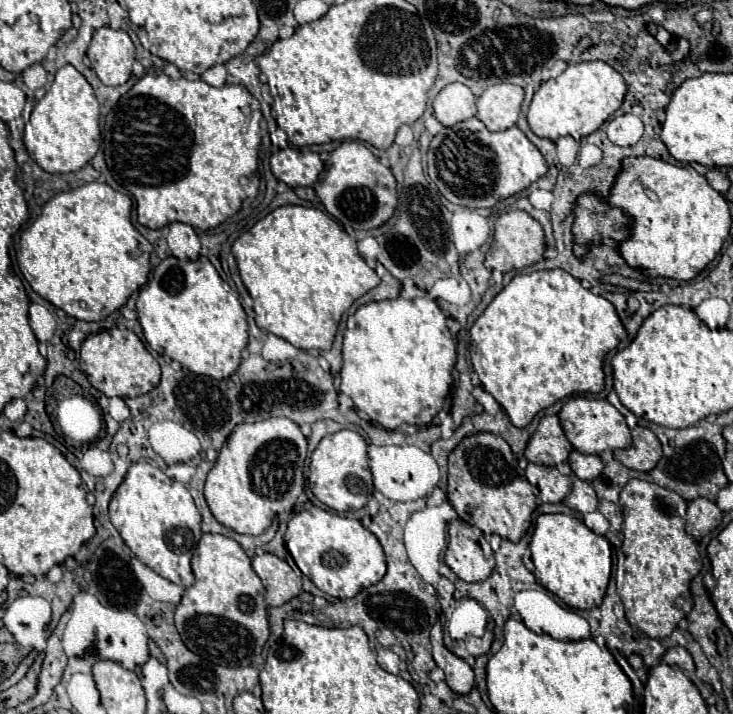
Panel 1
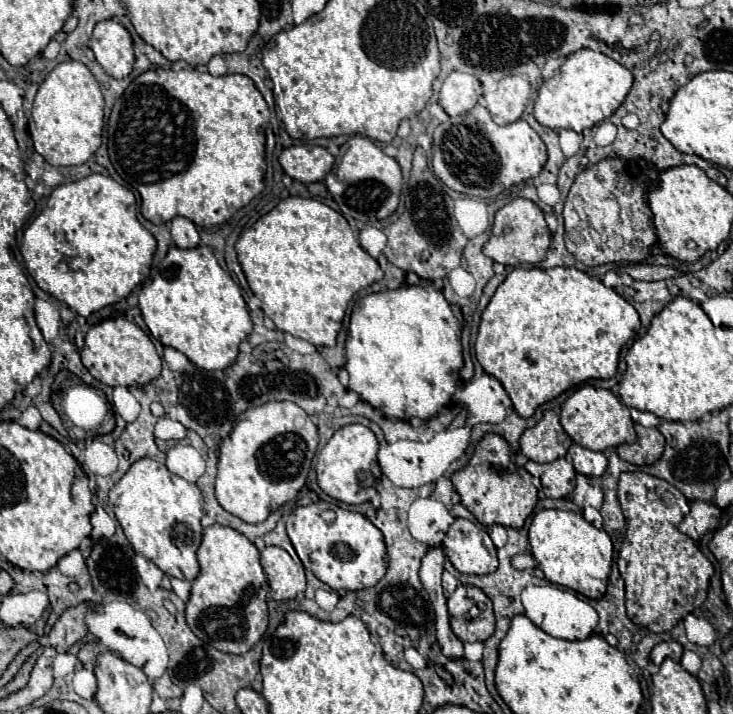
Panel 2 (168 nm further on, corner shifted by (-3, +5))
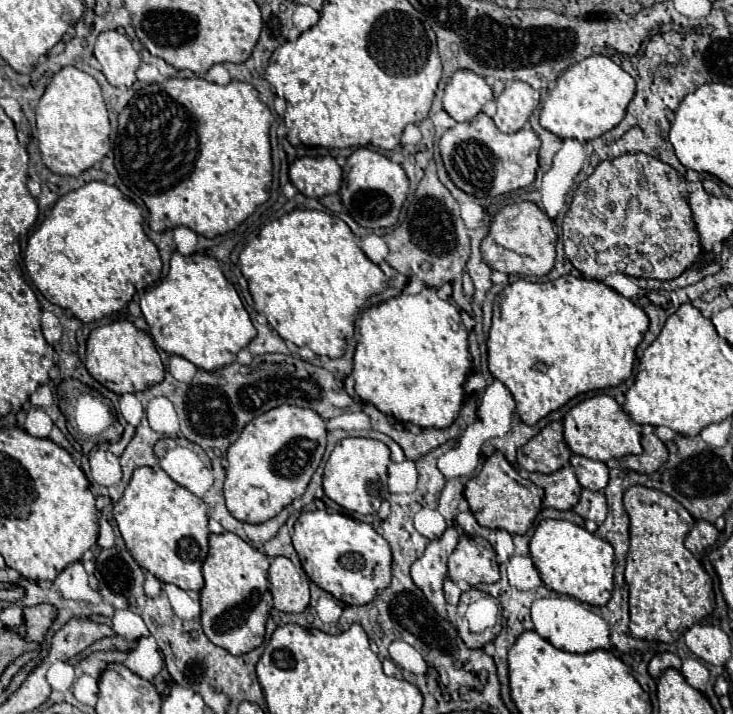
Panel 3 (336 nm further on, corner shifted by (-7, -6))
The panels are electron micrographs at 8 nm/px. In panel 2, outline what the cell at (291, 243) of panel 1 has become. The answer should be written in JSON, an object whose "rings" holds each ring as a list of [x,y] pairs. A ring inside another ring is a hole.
{"rings":[[[291,196],[279,202],[271,212],[261,216],[247,232],[241,234],[235,250],[251,292],[261,300],[265,316],[273,320],[275,328],[303,338],[315,346],[333,348],[337,344],[337,334],[349,300],[359,290],[383,278],[383,270],[379,268],[377,260],[361,248],[359,238],[347,220],[327,204],[313,198]]]}

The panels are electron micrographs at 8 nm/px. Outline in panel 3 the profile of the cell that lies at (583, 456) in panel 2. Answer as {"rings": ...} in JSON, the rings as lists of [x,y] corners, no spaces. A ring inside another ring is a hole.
{"rings":[[[571,455],[571,465],[575,469],[579,483],[585,489],[601,491],[601,489],[607,487],[609,469],[603,461],[593,461],[593,459],[587,459],[587,457],[581,457],[581,455]]]}

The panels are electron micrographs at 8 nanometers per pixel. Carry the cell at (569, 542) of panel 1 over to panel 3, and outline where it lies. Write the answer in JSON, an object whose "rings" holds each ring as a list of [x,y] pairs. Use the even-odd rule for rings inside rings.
{"rings":[[[543,519],[535,529],[529,549],[543,585],[549,591],[571,595],[589,605],[605,605],[611,599],[615,553],[605,539],[571,521]]]}

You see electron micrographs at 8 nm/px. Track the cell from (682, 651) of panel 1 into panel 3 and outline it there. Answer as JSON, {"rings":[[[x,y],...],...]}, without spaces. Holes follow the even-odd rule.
{"rings":[[[659,653],[659,655],[655,655],[653,659],[651,659],[651,663],[649,663],[649,673],[651,673],[651,677],[659,677],[665,669],[669,669],[669,667],[673,667],[673,669],[681,669],[681,659],[675,655],[675,653]]]}

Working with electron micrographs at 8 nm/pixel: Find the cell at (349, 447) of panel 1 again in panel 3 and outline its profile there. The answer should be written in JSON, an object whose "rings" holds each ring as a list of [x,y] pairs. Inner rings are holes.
{"rings":[[[365,437],[341,439],[335,445],[331,457],[327,459],[323,475],[323,491],[331,501],[335,501],[347,511],[377,513],[379,503],[387,499],[387,465],[389,465],[389,449],[385,443]]]}

